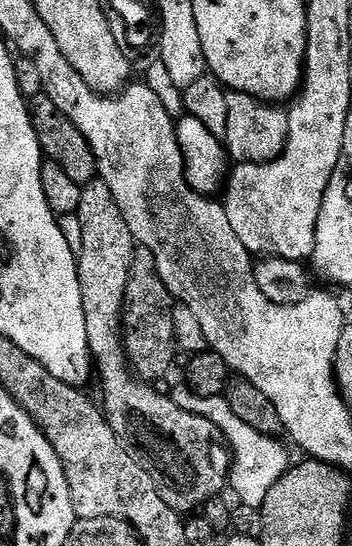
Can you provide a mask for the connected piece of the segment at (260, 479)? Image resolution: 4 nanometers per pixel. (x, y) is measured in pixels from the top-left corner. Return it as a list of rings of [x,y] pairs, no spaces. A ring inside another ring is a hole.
[[[178,384],[171,390],[171,397],[175,404],[179,404],[181,410],[191,412],[195,416],[203,416],[223,432],[226,442],[229,443],[229,453],[231,455],[231,465],[229,468],[228,485],[233,486],[233,490],[238,494],[240,505],[250,506],[260,510],[267,500],[267,492],[271,492],[273,485],[285,474],[291,465],[289,454],[285,451],[285,446],[281,442],[276,442],[269,432],[262,432],[255,428],[247,428],[235,412],[231,412],[231,404],[223,396],[199,396],[191,392],[191,388],[184,384]]]

